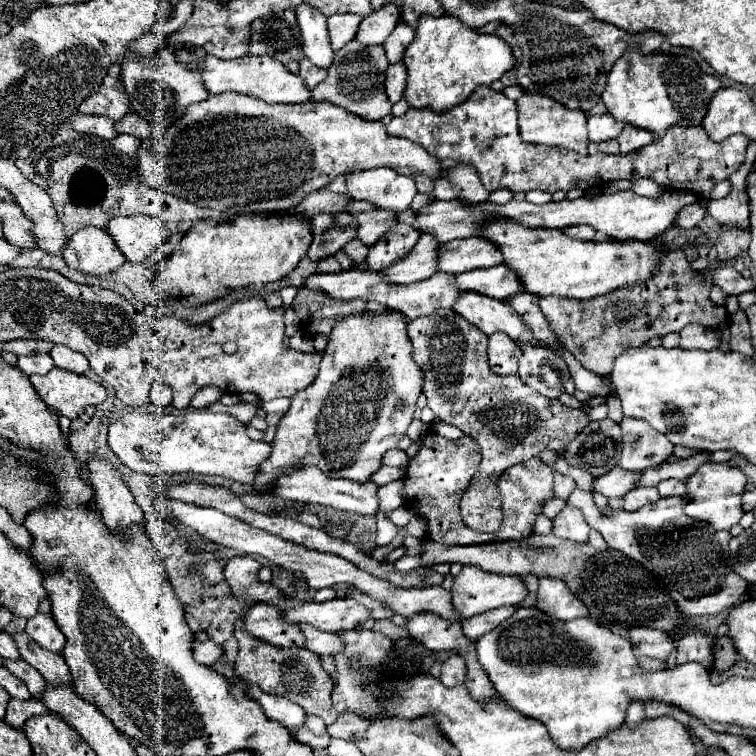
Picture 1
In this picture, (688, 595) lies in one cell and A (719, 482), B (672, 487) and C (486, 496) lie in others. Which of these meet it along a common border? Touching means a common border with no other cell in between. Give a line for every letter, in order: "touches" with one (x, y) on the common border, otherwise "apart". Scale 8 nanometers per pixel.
A: touches (700, 519)
B: touches (673, 495)
C: touches (585, 491)

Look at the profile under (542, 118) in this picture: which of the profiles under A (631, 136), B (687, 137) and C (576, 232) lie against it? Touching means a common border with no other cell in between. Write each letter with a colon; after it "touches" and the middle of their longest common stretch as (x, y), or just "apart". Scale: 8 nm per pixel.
A: apart
B: touches (538, 143)
C: apart

